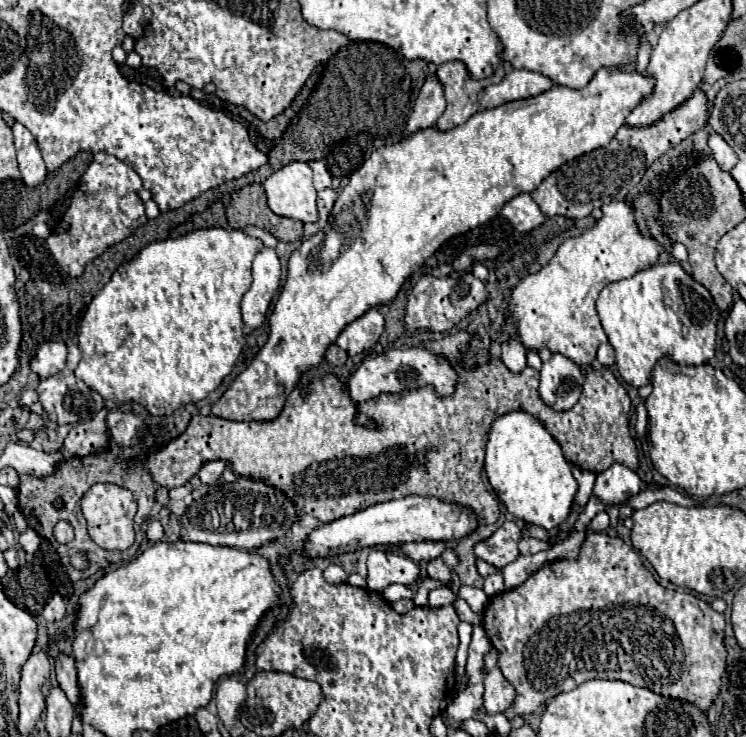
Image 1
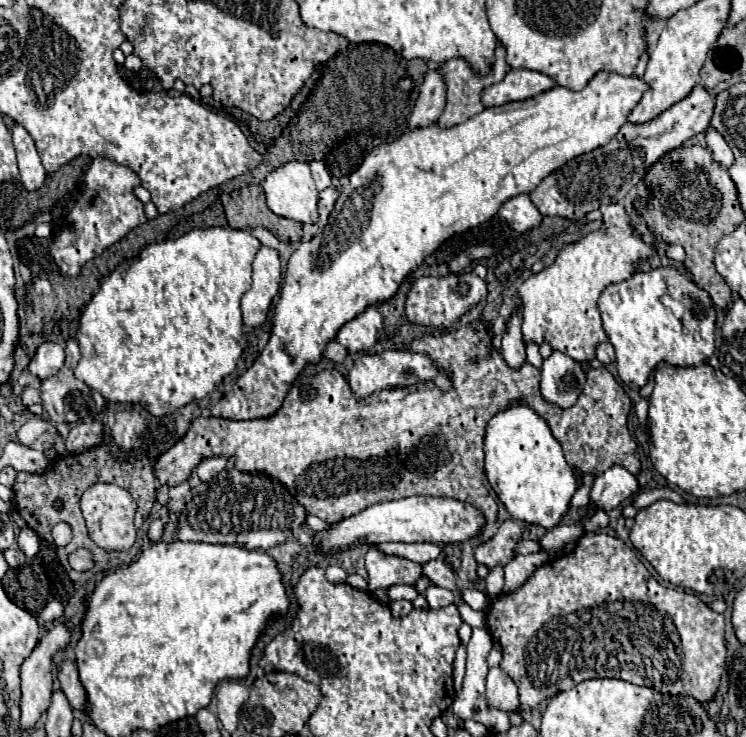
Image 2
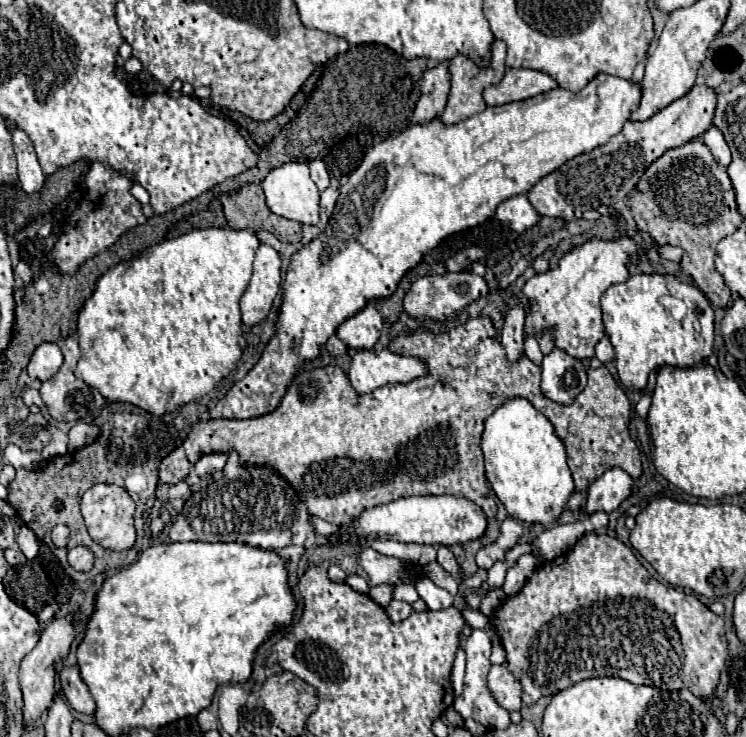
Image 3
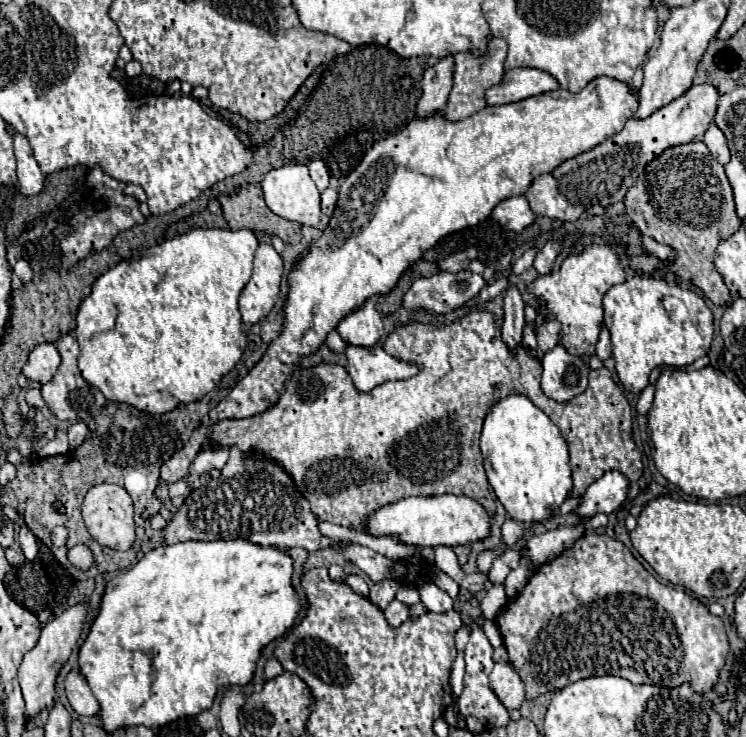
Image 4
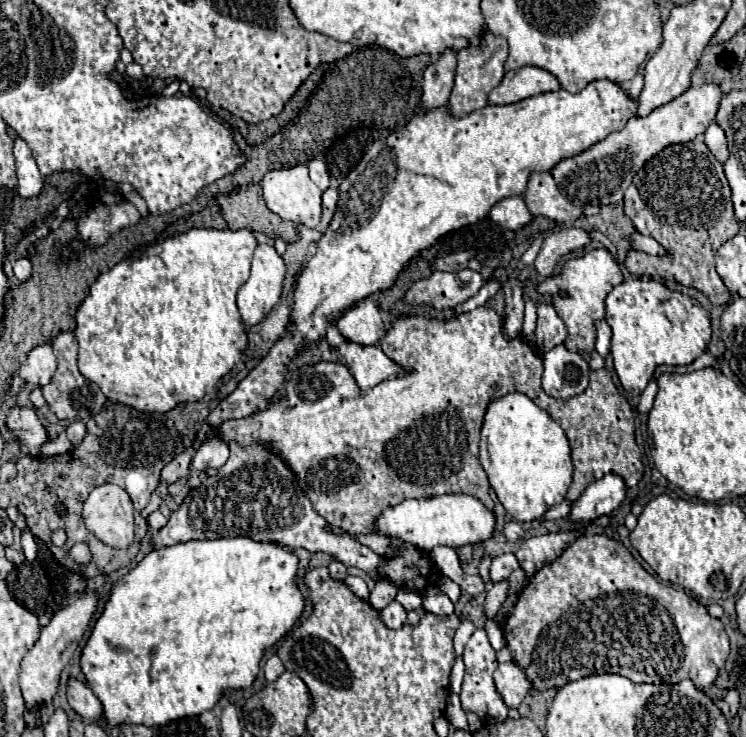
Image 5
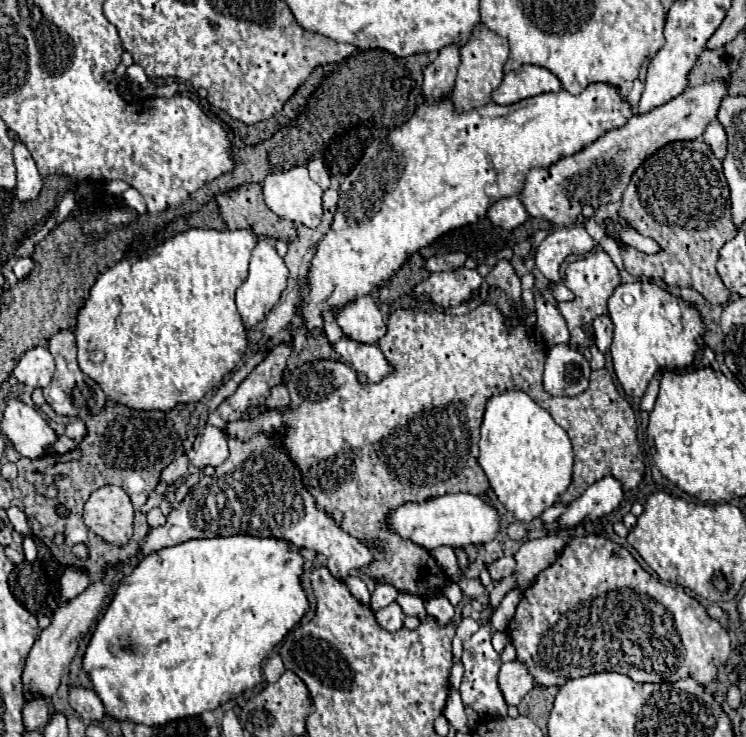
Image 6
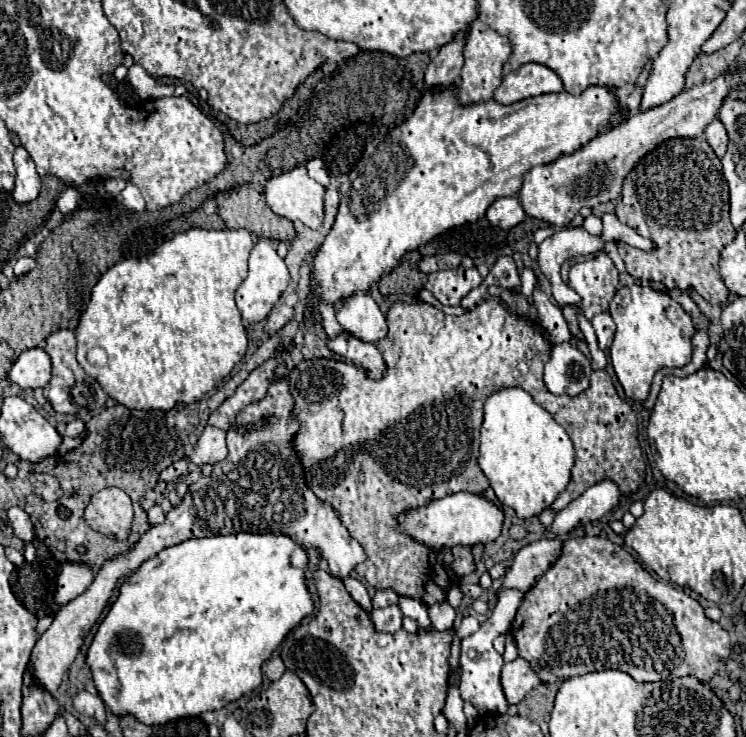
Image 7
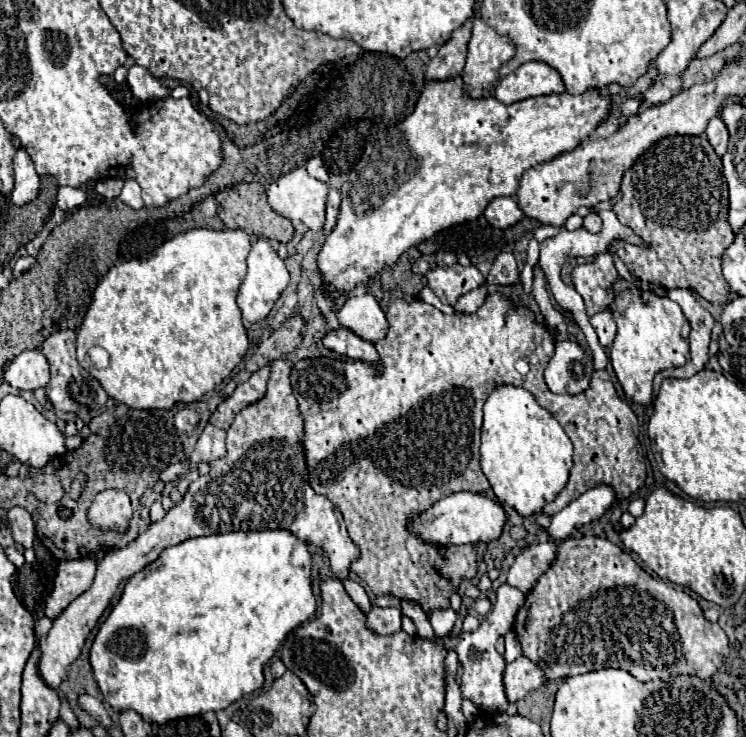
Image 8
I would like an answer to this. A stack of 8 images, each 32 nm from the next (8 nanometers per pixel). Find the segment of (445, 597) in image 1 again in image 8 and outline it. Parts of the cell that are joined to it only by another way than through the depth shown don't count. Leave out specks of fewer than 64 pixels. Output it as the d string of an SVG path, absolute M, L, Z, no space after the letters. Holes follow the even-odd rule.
M438 608L436 612L430 612L430 622L438 636L450 634L456 622L456 612L452 608Z

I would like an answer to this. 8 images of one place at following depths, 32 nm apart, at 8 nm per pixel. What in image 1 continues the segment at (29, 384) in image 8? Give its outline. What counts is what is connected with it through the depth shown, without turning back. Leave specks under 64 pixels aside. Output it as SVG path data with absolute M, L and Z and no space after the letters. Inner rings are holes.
M44 342L34 360L30 362L32 370L40 376L40 378L48 378L48 376L54 376L56 372L64 370L64 364L66 364L66 344L64 342Z

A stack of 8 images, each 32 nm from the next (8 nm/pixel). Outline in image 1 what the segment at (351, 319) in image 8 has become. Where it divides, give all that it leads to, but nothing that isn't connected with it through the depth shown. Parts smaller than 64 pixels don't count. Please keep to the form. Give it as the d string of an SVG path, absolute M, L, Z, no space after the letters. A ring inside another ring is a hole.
M372 308L364 316L354 320L352 324L348 324L342 330L340 338L336 340L336 344L348 356L358 356L358 354L370 350L382 336L382 332L384 332L384 318L376 308Z

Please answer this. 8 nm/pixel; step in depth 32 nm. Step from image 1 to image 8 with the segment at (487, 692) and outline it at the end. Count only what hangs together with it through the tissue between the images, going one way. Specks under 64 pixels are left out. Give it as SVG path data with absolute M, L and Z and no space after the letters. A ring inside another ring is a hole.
M524 656L516 658L504 668L504 690L508 702L522 700L530 690L536 690L544 682L546 678L542 668Z

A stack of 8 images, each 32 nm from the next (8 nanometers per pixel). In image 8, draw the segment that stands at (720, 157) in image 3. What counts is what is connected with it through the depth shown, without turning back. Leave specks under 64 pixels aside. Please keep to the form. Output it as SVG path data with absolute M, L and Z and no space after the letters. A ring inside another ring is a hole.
M718 116L710 120L710 124L706 128L706 138L712 144L712 148L716 150L716 154L718 156L724 156L726 146L728 146L728 130L726 130L724 122Z

